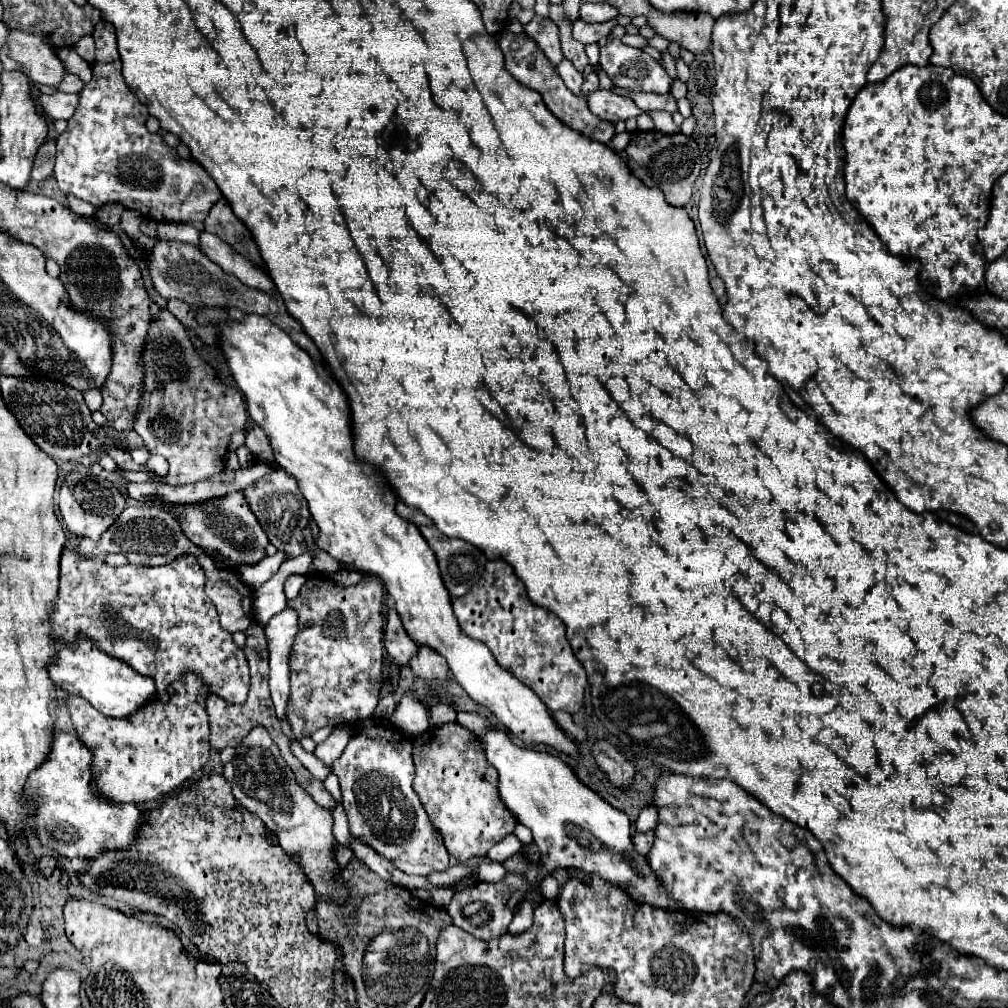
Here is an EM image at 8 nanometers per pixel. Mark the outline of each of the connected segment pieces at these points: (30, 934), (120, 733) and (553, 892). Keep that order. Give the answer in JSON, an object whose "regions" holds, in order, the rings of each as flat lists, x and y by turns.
{"regions":[[[31,919,29,925,27,925,27,931,25,931,25,941,27,945,31,947,39,947,43,941,45,941,45,933,43,933,43,927,37,919]],[[193,671,183,673,175,685,167,687,167,693,171,697,169,703,161,703,159,699,147,701,137,713,131,717,115,719,99,713,89,701,83,697,71,695,67,697,67,707,71,713,71,721,75,727,75,733,79,741,93,753,93,763,91,763,91,773,93,781,97,785,97,791,115,801,115,803,145,803,145,801,155,801,163,795,169,795,177,787,183,785,185,779,193,777,209,759,209,717,207,717,207,697,211,695,207,683]],[[552,875,544,878,540,890,545,899,556,899,560,892,560,885]]]}

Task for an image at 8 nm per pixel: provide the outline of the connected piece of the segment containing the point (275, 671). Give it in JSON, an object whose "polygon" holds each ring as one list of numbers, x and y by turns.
{"polygon":[[283,611,275,615,275,623,265,625,269,641,269,689,271,699,277,711,277,717,285,717,287,699,289,699,289,657,291,645,297,635,297,611]]}

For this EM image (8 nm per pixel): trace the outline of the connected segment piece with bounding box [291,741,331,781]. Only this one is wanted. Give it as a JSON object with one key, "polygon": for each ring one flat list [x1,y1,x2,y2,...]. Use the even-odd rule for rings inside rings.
{"polygon":[[297,741,295,743,291,743,291,751,293,751,293,755,313,773,313,775,317,775,321,781,331,773,331,767,329,765,325,765,321,759,317,759,313,753,307,753]]}

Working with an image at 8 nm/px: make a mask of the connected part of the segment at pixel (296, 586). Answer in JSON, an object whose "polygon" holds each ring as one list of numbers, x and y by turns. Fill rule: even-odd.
{"polygon":[[297,575,297,577,289,577,287,585,285,585,285,595,287,599,295,599,299,595,301,585,305,583,305,575]]}

